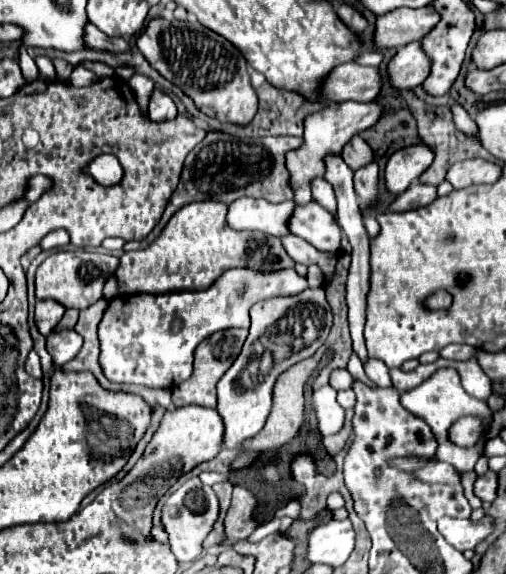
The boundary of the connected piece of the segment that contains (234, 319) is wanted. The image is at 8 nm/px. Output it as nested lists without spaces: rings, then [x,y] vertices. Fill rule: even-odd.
[[[229,269],[205,291],[177,291],[177,293],[139,293],[117,297],[109,303],[101,323],[99,363],[103,373],[113,383],[135,383],[145,387],[177,387],[193,373],[195,347],[215,331],[243,327],[249,329],[249,309],[269,297],[297,295],[307,287],[307,279],[295,269],[255,271]],[[175,319],[183,321],[183,335],[171,335]]]

